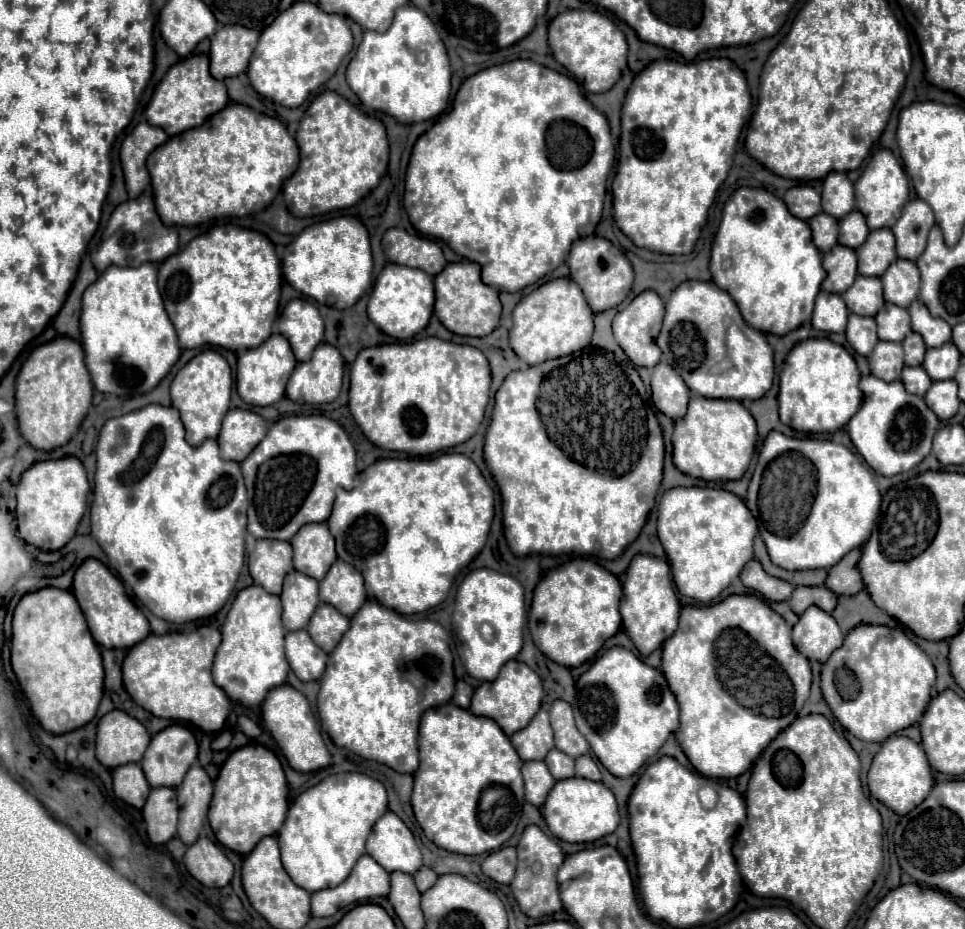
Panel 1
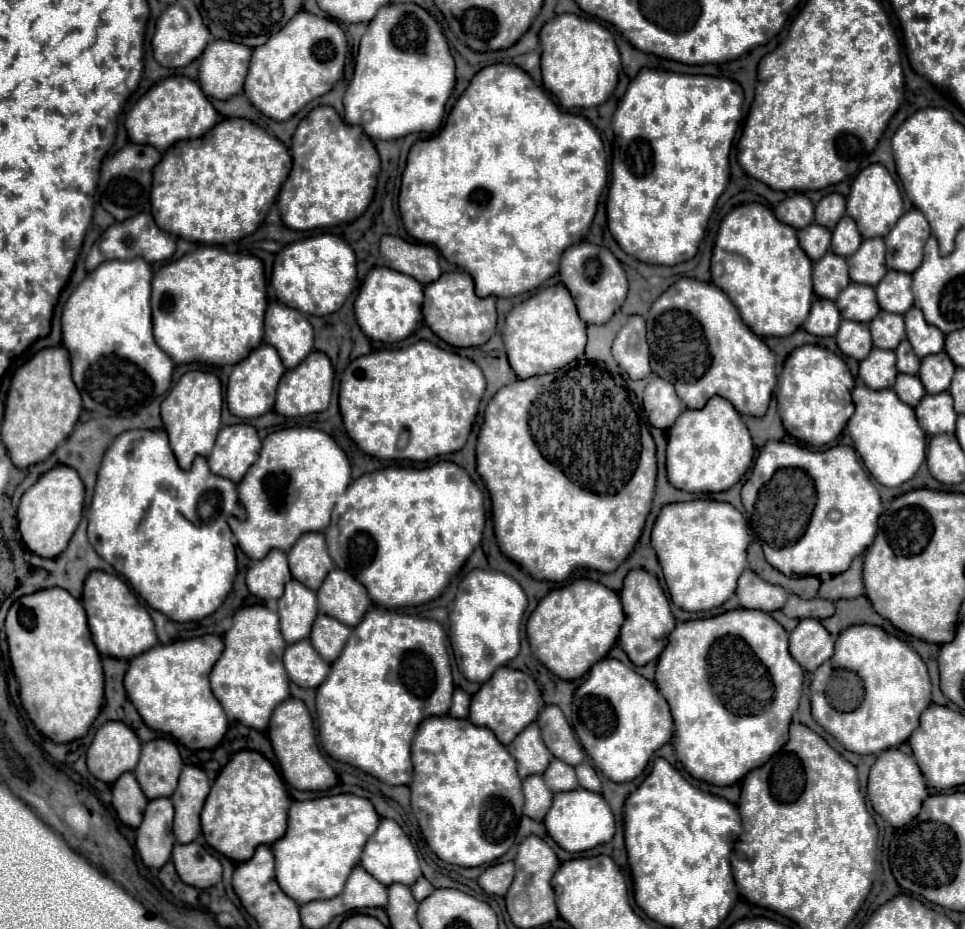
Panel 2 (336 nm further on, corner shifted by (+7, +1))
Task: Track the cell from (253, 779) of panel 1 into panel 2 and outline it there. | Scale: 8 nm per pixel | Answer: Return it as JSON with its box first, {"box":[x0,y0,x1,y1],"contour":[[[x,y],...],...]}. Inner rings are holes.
{"box":[201,749,291,861],"contour":[[[243,749],[223,767],[215,779],[201,813],[201,827],[207,843],[231,861],[249,861],[257,845],[273,845],[287,827],[291,797],[275,767],[257,751]]]}

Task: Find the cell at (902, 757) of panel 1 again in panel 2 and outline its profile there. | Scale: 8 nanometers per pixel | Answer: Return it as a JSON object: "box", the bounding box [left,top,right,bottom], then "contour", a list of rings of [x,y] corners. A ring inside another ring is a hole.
{"box":[867,749,929,827],"contour":[[[899,749],[883,751],[869,771],[869,785],[867,797],[873,809],[893,827],[903,827],[911,819],[915,819],[921,811],[921,803],[929,797],[929,789],[925,777],[921,775],[913,757],[901,753]]]}

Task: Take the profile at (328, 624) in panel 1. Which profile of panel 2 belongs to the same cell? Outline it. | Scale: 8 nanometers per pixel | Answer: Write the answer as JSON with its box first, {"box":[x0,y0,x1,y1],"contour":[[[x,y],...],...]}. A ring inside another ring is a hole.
{"box":[309,615,351,663],"contour":[[[317,615],[309,641],[327,663],[333,663],[333,659],[341,655],[349,635],[351,635],[351,627],[339,623],[337,619],[329,615]]]}

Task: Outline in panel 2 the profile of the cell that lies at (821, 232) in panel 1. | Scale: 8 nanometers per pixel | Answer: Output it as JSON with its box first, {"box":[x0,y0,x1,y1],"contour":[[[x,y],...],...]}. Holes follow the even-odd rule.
{"box":[797,223,831,261],"contour":[[[811,223],[809,227],[797,231],[799,235],[799,243],[801,243],[801,249],[809,255],[811,261],[817,261],[821,259],[821,255],[825,255],[829,251],[829,243],[831,243],[831,231],[817,225],[817,223]]]}

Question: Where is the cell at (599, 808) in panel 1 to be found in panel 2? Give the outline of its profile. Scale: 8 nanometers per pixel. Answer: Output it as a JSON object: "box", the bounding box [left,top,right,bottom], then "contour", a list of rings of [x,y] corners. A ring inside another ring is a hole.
{"box":[545,789,615,853],"contour":[[[575,789],[567,793],[557,793],[553,799],[551,809],[545,815],[545,827],[551,839],[565,851],[569,853],[579,853],[593,849],[601,843],[607,843],[613,839],[615,833],[615,821],[609,805],[599,793],[585,791],[585,789]]]}

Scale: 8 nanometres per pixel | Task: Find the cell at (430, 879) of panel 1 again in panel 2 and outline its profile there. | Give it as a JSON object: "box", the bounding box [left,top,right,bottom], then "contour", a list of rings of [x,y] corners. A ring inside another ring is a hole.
{"box":[411,877,433,901],"contour":[[[421,877],[421,879],[411,887],[411,893],[413,893],[413,897],[415,897],[417,901],[421,901],[421,899],[425,899],[425,897],[429,897],[429,895],[433,893],[433,885],[431,885],[425,877]]]}

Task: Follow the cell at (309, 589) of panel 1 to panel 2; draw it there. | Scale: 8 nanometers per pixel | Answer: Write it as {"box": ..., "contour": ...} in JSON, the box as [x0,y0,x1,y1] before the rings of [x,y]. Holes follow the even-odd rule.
{"box":[279,581,317,643],"contour":[[[289,581],[285,593],[279,599],[279,621],[281,633],[287,643],[307,639],[317,617],[317,595],[299,581]]]}

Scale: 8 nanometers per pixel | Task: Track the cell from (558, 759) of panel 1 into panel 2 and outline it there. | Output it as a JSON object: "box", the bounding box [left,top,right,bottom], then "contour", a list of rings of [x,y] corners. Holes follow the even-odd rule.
{"box":[543,759,579,793],"contour":[[[553,759],[551,765],[547,767],[545,775],[543,775],[547,787],[553,793],[561,793],[561,791],[573,791],[579,787],[577,777],[575,777],[575,769],[559,759]]]}

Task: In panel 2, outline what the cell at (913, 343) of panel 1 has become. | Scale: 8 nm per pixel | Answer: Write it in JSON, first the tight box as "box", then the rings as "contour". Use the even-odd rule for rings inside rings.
{"box":[895,339,921,375],"contour":[[[903,339],[903,341],[901,341],[901,345],[895,349],[895,353],[897,353],[897,369],[899,369],[901,373],[917,375],[921,361],[919,361],[919,357],[913,353],[913,349],[911,349],[909,341],[905,341],[905,339]]]}

